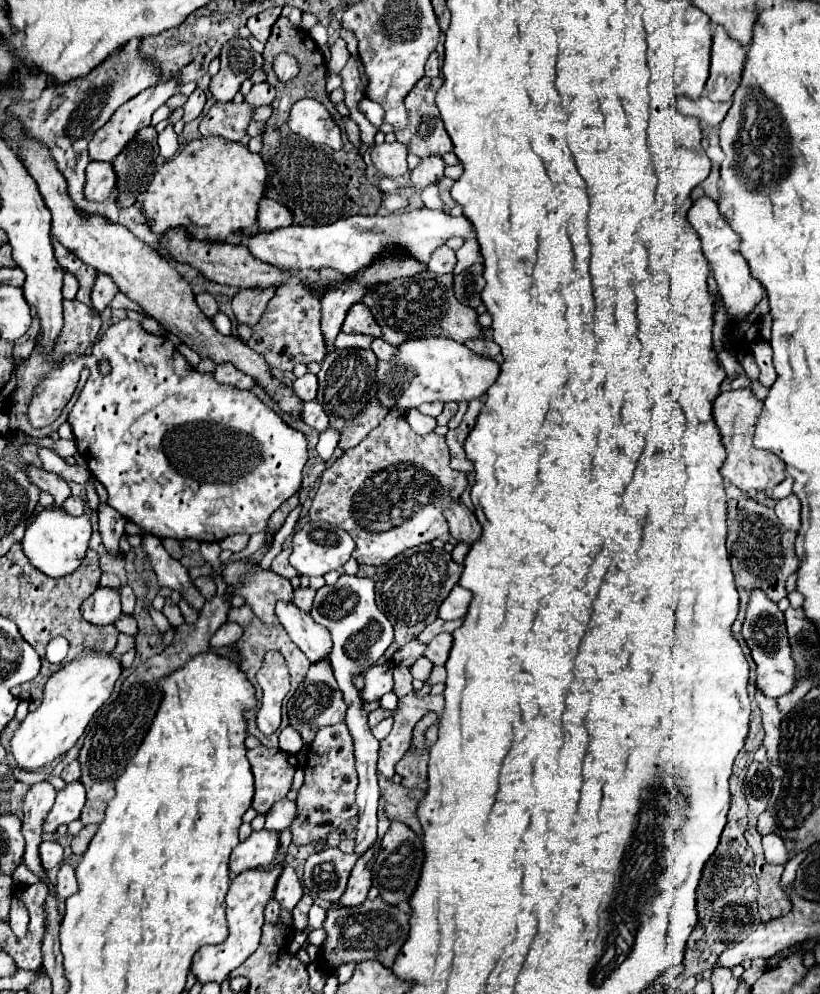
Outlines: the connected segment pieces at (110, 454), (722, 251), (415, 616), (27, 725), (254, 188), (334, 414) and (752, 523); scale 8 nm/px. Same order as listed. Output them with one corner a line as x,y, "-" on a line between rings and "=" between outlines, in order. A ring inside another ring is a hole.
120,320
112,324
102,338
94,344
92,352
86,354
86,368
90,370
90,378
84,384
79,397
68,416
67,421
72,426
72,432
76,434
78,452
86,458
90,472
96,476
98,482
102,482
108,490
108,504
116,508
126,520
136,522
146,532
158,536
158,538
176,538
186,540
194,538
200,542
220,542
232,534
256,534
264,532
270,520
270,514
280,508
280,504
290,498
298,486
302,484
302,468
308,462
308,438
306,434
290,428
278,412
274,412
268,404
264,404
254,392
238,390
234,386
222,386
220,382
214,382
212,372
198,372
176,348
174,344
164,338
150,334
142,328
140,322
134,320
-
100,362
110,362
110,372
100,372
=
702,196
692,204
692,208
688,212
688,220
694,226
694,230
698,232
700,240
702,240
702,252
704,252
706,260
710,262
710,266
714,270
714,278
718,282
722,302
728,308
730,320
746,316
760,302
760,298
764,296
764,290
762,290
762,284
756,278
752,278
752,274
750,274
750,266
748,266
746,258
740,252
738,234
730,228
726,218
722,218
716,200
712,200
708,196
=
420,544
414,548
408,548
382,566
360,564
358,576
374,578
376,590
384,590
376,594
378,608
386,614
386,618
392,622
396,632
396,638
386,652
386,658
390,658
398,648
414,640
430,622
438,618
438,608
446,600
454,584
458,584
462,570
464,566
456,564
450,552
446,552
444,548
434,548
432,544
=
84,648
72,662
52,674
44,686
40,708
24,718
10,742
16,762
26,770
36,770
68,752
84,734
96,710
110,698
120,674
120,658
114,658
112,652
102,652
100,648
=
208,136
208,138
192,140
156,170
146,190
142,206
152,232
162,234
168,228
184,226
186,230
190,230
194,238
226,240
232,232
250,230
258,222
258,202
266,196
266,178
268,178
268,170
258,152
250,152
250,148
240,142
=
370,348
334,350
322,362
322,370
318,372
320,386
316,400
330,416
330,428
340,432
340,450
350,450
360,444
388,412
382,404
378,404
378,398
374,398
374,366
378,366
378,356
=
740,498
728,500
728,540
726,548
732,562
732,572
736,580
736,588
740,594
740,612
732,626
732,632
738,634
744,622
744,612
748,604
748,590
762,588
770,600
780,602
788,596
786,578
798,570
798,556
794,552
796,534
786,530
772,508
766,508
754,500

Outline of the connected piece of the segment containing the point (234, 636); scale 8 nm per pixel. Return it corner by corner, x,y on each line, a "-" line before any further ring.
224,622
224,626
220,626
212,636
210,646
212,648
232,646
232,642
238,642
238,638
242,638
242,626
236,622

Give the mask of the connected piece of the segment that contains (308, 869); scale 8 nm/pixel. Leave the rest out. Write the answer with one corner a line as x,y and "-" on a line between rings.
338,848
312,854
304,864
304,888
316,898
336,904
342,898
342,890
346,890
356,860
358,854
344,854

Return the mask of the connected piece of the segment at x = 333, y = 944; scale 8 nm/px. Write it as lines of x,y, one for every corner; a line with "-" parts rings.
382,898
366,900
360,906
330,906
326,910
326,920
322,924
326,930
326,940
322,944
322,954
316,964
324,974
336,974
338,968
346,962
364,962
378,960
384,966
392,966
396,956
402,950
402,944
408,938
410,916
394,906
382,902

